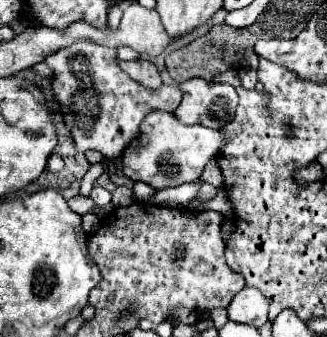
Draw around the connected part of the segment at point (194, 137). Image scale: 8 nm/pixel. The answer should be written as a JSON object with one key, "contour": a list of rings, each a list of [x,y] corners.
{"contour":[[[150,112],[150,116],[142,120],[138,140],[130,142],[126,152],[122,152],[122,168],[130,180],[140,180],[150,184],[154,190],[164,190],[172,186],[172,180],[198,180],[208,160],[218,156],[222,142],[224,134],[220,130],[206,126],[186,126],[174,114]]]}

